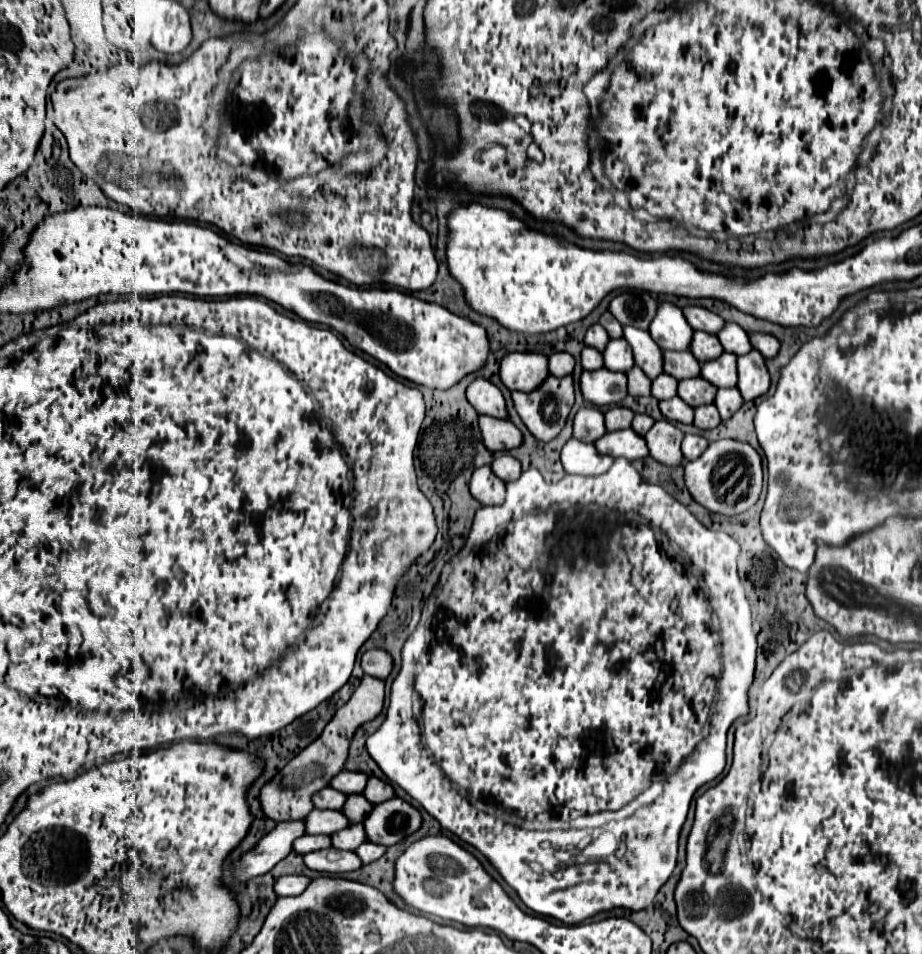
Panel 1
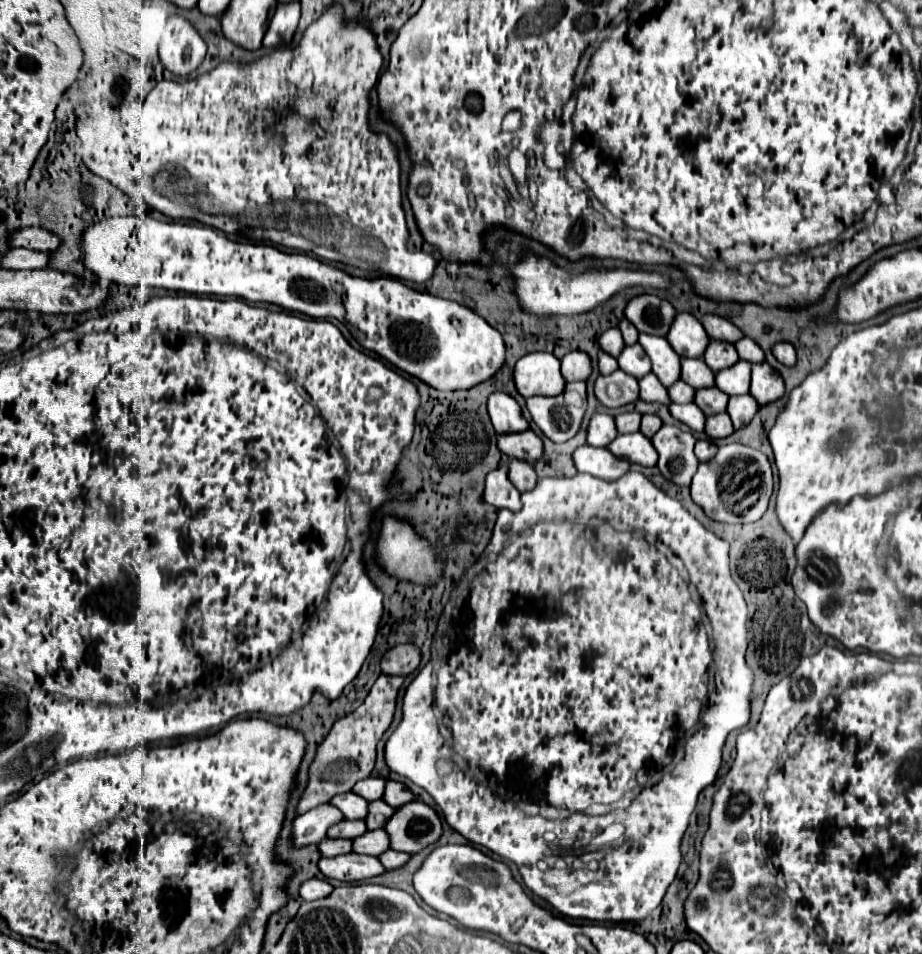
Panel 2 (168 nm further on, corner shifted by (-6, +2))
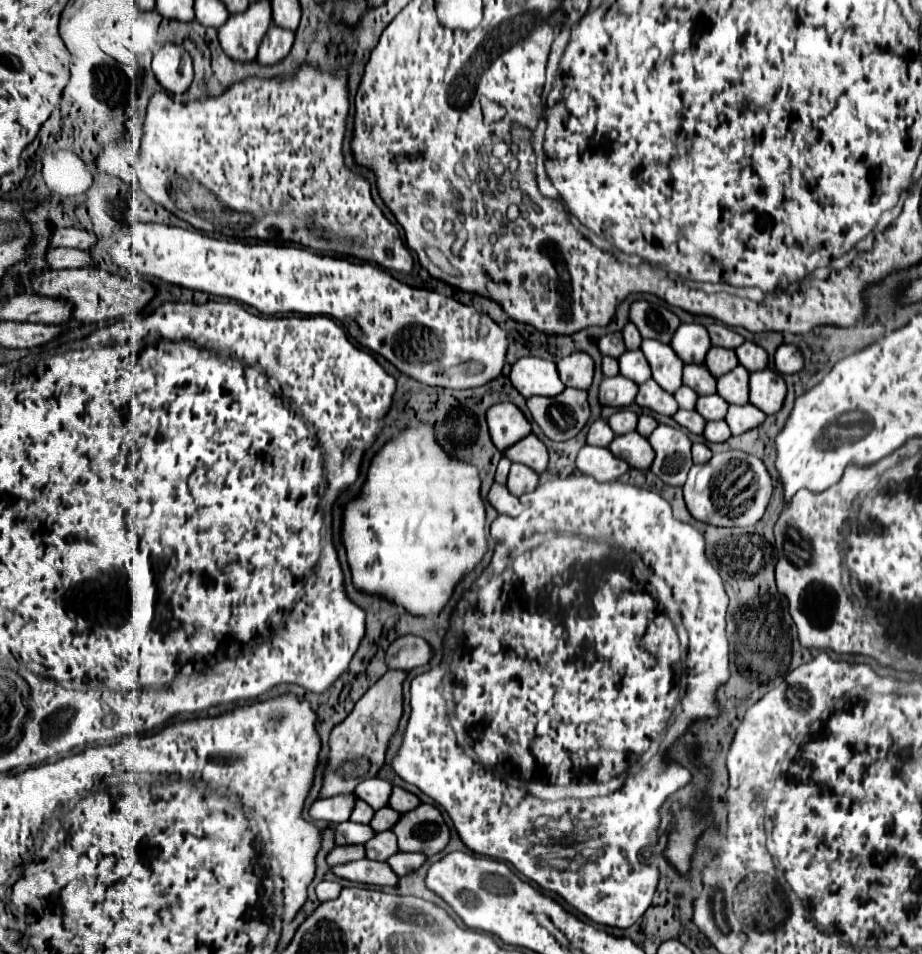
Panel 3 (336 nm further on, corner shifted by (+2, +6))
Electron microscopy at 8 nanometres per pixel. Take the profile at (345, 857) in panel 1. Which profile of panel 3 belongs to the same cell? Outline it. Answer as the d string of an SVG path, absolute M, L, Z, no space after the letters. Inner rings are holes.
M362 858L358 862L346 862L344 866L332 866L330 870L338 878L350 882L380 884L380 886L394 886L398 882L398 876L392 872L392 868L386 862L376 862L368 858Z

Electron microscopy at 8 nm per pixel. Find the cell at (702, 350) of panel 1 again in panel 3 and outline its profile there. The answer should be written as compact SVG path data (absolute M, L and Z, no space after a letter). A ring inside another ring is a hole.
M712 346L706 354L706 368L712 372L712 376L722 376L726 372L730 372L732 368L738 366L738 358L734 354L734 350L724 350L724 348L716 348Z

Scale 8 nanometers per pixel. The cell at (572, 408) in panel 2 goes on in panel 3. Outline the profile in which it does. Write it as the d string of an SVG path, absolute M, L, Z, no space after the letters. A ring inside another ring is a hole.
M566 388L558 396L530 396L526 406L550 440L570 440L590 418L586 390Z

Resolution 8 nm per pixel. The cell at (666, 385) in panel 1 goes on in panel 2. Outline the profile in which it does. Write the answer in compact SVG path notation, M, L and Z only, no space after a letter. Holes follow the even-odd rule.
M678 380L674 386L670 386L668 394L670 394L672 402L676 402L676 404L690 404L690 402L694 400L694 394L696 394L696 390L694 390L692 386L688 386L686 382Z

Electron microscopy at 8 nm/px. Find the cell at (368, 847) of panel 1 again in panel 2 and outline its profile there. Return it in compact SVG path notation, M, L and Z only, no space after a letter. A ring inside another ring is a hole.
M388 850L384 854L380 854L380 862L384 864L386 870L396 870L396 868L402 868L412 856L410 854L404 854L404 852L394 852L394 850Z

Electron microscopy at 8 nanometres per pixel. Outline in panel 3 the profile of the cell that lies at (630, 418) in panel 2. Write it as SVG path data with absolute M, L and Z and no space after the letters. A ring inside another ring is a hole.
M618 410L614 412L610 418L608 418L608 424L610 428L614 430L614 434L626 434L626 432L632 432L636 430L636 422L638 422L638 416L630 410Z

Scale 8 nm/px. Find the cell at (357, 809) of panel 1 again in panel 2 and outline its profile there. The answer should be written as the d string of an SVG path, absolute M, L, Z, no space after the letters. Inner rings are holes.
M384 800L380 802L370 802L370 814L368 814L368 830L378 830L378 828L384 828L384 824L388 822L388 818L392 816L394 808L388 806Z

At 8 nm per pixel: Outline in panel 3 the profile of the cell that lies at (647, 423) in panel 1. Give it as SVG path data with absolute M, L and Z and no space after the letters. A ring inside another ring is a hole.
M644 414L644 416L638 418L638 428L636 428L636 432L640 432L642 436L648 438L656 426L658 426L658 422L656 422L652 416L646 416L646 414Z

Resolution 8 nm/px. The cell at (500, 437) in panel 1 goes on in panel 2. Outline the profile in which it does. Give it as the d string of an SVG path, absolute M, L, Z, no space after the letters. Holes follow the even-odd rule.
M520 432L520 434L506 434L506 436L498 436L498 446L500 450L508 456L508 458L520 458L524 462L538 462L540 456L544 454L544 446L542 440L532 432Z

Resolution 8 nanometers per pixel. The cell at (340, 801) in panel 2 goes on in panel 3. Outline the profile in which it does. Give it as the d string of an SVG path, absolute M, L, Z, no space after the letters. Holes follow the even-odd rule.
M358 798L356 806L354 806L352 814L350 814L350 820L352 820L352 822L368 824L368 822L370 822L370 818L372 818L372 814L374 814L374 810L372 810L364 800L360 800L360 798Z

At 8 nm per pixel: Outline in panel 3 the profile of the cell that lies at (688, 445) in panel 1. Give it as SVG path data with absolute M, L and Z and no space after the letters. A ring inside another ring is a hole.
M696 442L696 444L692 444L692 458L694 458L696 464L704 464L712 458L712 450L706 444Z

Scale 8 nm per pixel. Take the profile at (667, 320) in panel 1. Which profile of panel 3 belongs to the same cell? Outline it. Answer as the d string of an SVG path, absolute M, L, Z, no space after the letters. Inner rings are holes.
M682 324L670 342L672 350L682 358L682 362L702 364L706 352L710 350L710 338L702 324Z

